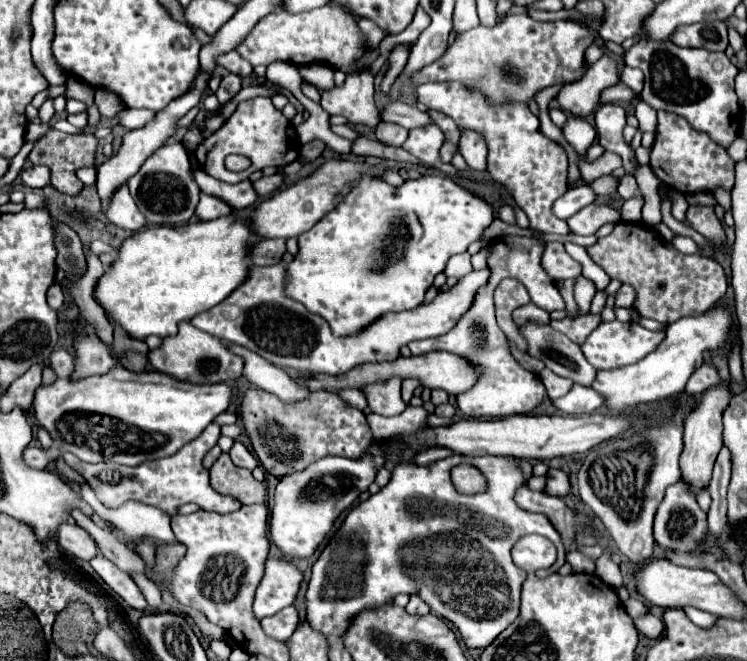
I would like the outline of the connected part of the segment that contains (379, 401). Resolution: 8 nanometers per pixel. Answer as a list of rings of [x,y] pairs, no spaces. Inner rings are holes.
[[[391,380],[391,382],[379,382],[379,384],[371,384],[363,388],[369,408],[375,414],[381,416],[397,416],[401,414],[407,404],[401,398],[401,380]]]

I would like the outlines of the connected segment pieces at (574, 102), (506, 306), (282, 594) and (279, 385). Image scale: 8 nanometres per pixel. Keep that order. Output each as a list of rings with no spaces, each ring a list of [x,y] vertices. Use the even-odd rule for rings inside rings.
[[[603,56],[599,58],[581,80],[573,82],[573,84],[565,84],[557,96],[559,108],[575,114],[575,116],[589,116],[597,102],[599,102],[599,92],[607,86],[613,86],[619,82],[619,74],[617,74],[617,64]]]
[[[506,278],[496,288],[494,301],[499,327],[519,350],[526,352],[527,343],[520,334],[518,326],[512,320],[513,311],[530,302],[526,288],[519,281]]]
[[[267,560],[265,576],[257,588],[253,612],[259,620],[273,616],[281,608],[293,604],[301,584],[301,572],[287,560]]]
[[[233,346],[231,350],[239,356],[245,358],[245,370],[243,376],[257,388],[273,392],[275,396],[279,396],[285,402],[297,402],[297,400],[305,400],[309,396],[309,390],[299,386],[285,370],[269,364],[267,360],[263,360],[261,356],[257,356],[255,352],[243,348],[243,346]]]

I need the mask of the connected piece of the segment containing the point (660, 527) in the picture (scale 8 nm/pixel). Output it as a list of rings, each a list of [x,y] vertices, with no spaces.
[[[683,478],[679,482],[671,484],[667,488],[663,502],[657,508],[657,514],[655,514],[655,524],[653,524],[655,542],[665,550],[671,548],[671,550],[689,552],[695,548],[695,542],[703,536],[705,528],[707,528],[707,514],[699,508],[697,498],[695,498],[693,490],[689,488],[689,484]]]

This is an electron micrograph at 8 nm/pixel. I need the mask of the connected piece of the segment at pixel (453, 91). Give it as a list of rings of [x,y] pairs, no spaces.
[[[457,82],[421,84],[417,88],[417,102],[451,116],[459,128],[473,128],[485,136],[489,148],[487,172],[515,198],[515,204],[525,210],[533,230],[569,234],[567,222],[551,214],[553,202],[567,190],[567,154],[561,146],[541,134],[539,120],[527,104],[489,104],[479,92]]]

